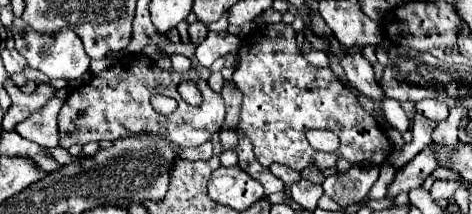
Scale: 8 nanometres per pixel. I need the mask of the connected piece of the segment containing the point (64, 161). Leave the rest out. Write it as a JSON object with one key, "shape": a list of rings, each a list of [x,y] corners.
{"shape":[[[56,147],[56,149],[48,149],[48,153],[60,163],[60,165],[70,165],[72,161],[80,161],[80,157],[72,157],[66,149],[62,147]]]}

